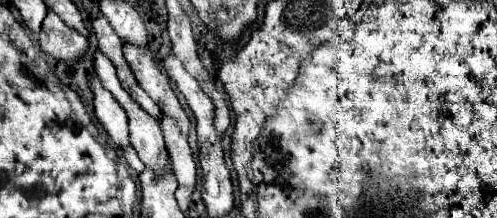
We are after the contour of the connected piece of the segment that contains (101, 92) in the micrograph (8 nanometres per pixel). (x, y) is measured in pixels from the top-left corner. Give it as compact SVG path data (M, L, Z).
M90 77L90 87L94 91L94 111L98 121L102 123L102 127L106 129L106 133L112 137L112 141L124 151L124 157L128 161L128 165L134 169L134 173L142 173L144 171L144 163L140 161L140 157L136 155L134 147L128 141L128 121L126 121L126 113L122 113L122 107L118 105L118 101L114 101L114 97L110 97L110 93L106 93L106 89L102 89L98 77Z

